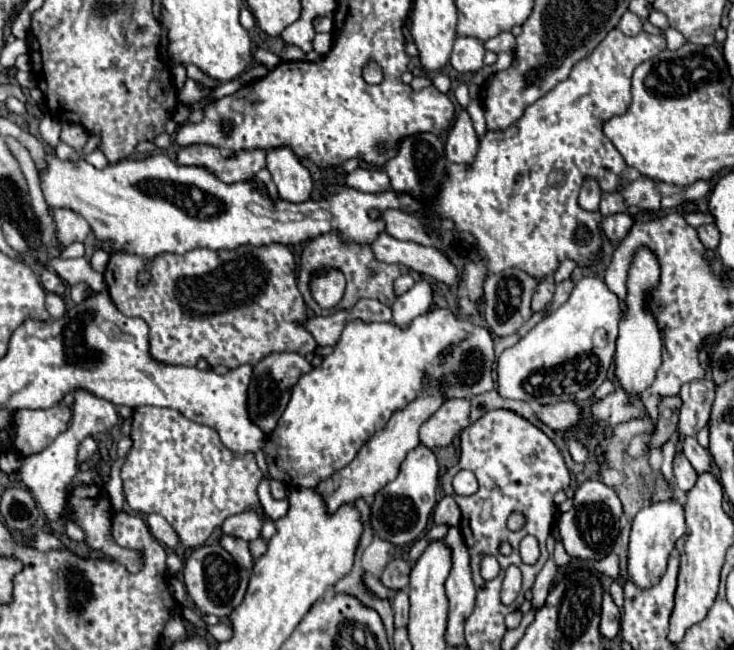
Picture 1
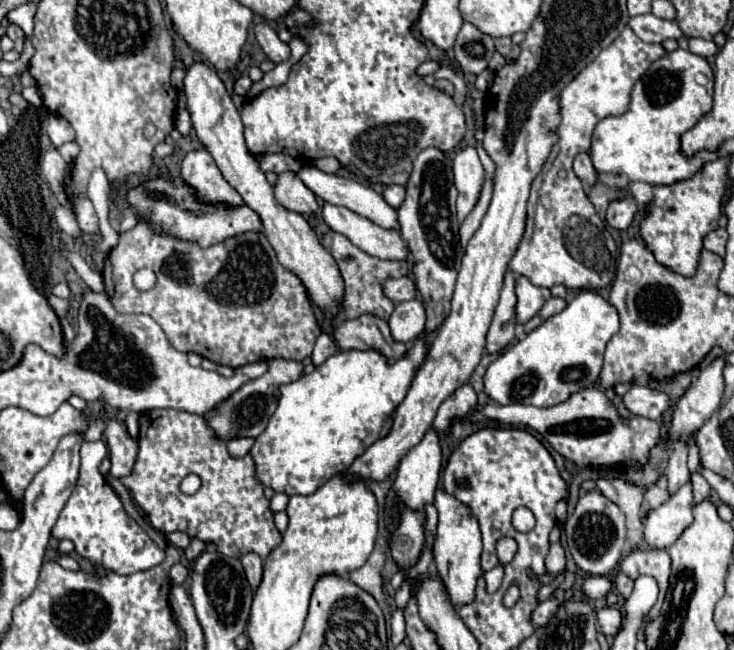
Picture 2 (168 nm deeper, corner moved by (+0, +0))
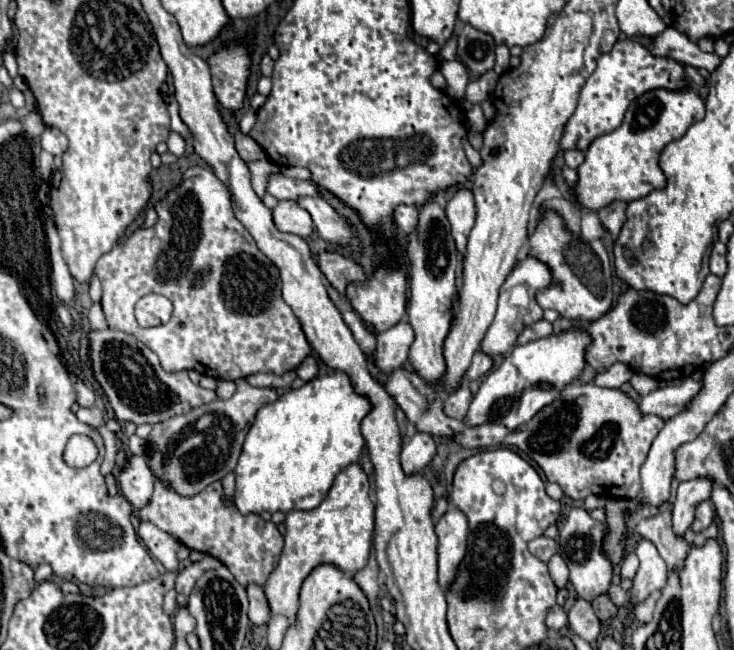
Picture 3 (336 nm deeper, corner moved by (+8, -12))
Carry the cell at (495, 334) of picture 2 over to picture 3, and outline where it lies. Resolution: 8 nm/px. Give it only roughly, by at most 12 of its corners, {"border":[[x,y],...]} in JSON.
{"border":[[475,352],[463,382],[481,378],[491,370],[493,360]]}

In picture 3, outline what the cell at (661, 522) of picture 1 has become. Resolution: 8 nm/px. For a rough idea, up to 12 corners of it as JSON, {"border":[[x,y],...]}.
{"border":[[693,478],[677,488],[673,530],[683,536],[695,510],[709,500],[713,480]]}

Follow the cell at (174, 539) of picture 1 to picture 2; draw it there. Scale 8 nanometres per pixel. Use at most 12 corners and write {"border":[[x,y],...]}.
{"border":[[185,532],[165,534],[167,542],[185,550],[191,542]]}

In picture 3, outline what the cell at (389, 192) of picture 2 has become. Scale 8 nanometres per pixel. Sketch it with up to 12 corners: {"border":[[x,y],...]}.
{"border":[[397,206],[395,222],[403,232],[417,228],[415,206]]}

